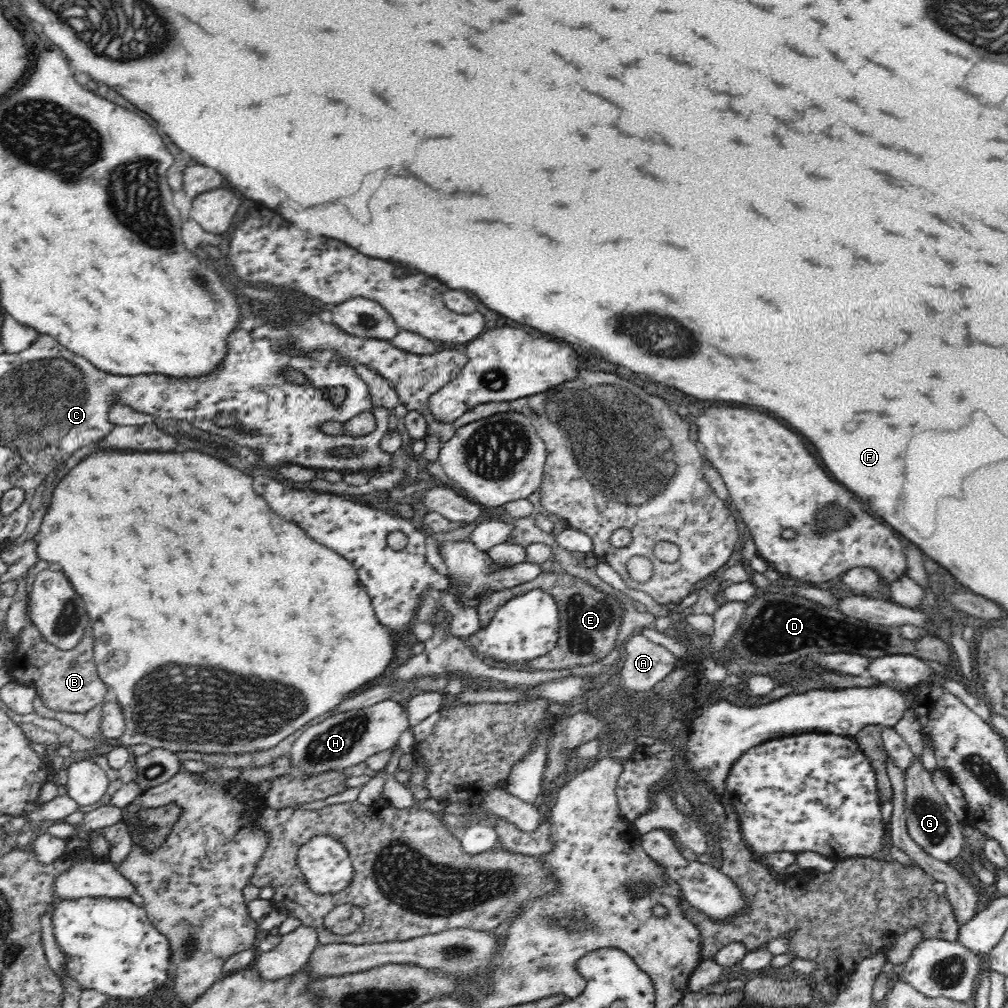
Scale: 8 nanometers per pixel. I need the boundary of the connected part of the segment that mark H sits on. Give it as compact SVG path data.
M391 698L358 709L336 714L330 712L311 726L303 728L302 734L296 738L289 752L293 764L289 774L310 776L326 770L343 770L348 766L356 766L364 763L373 754L394 746L402 733L411 729L405 705Z

